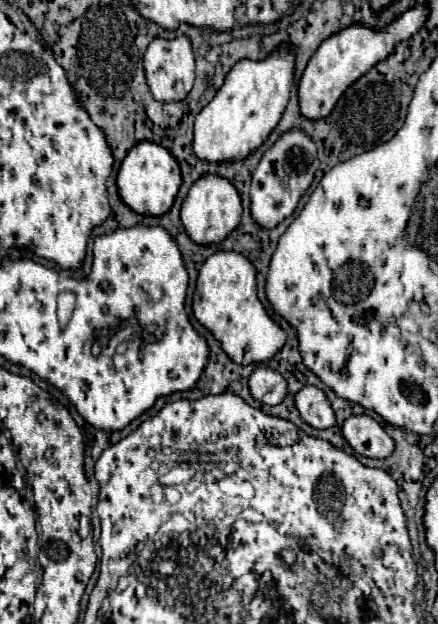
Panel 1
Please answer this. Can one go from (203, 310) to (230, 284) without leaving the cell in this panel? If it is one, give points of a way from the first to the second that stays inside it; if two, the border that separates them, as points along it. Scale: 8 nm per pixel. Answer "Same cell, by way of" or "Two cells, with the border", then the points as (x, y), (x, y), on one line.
Same cell, by way of (220, 304)

